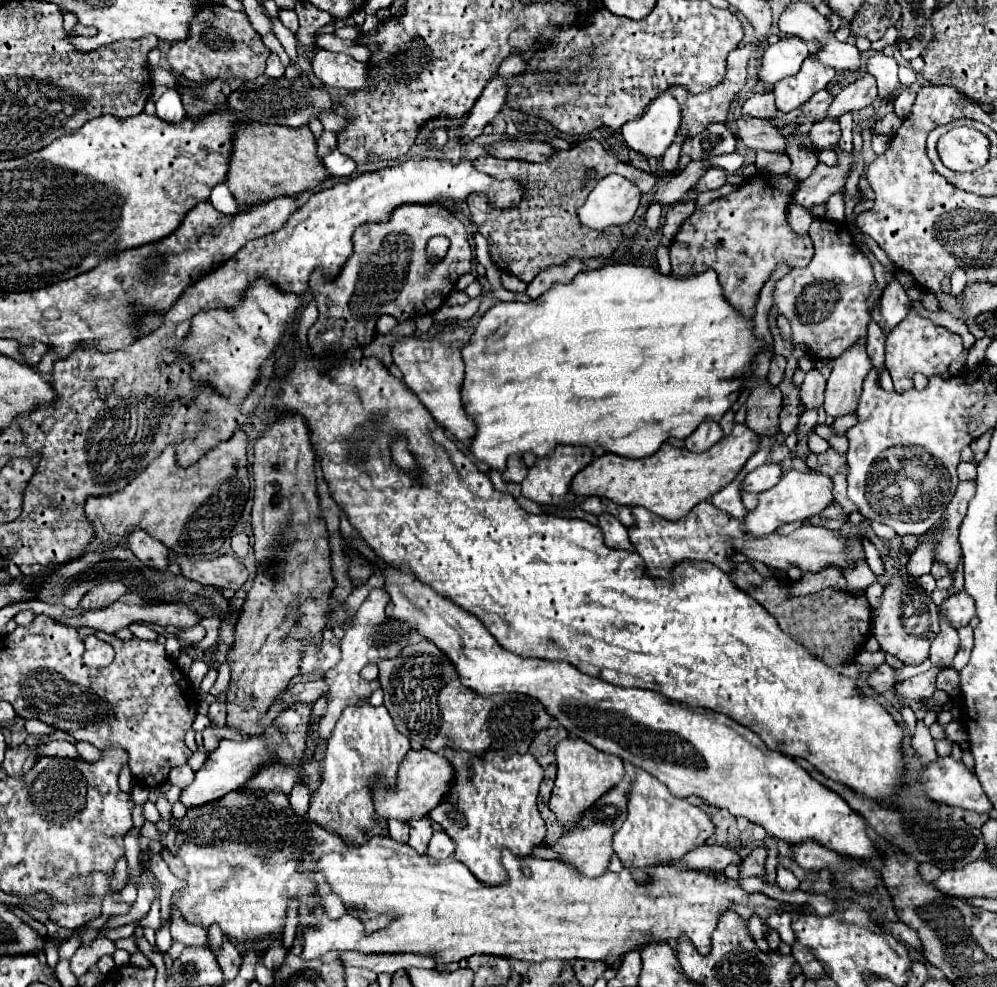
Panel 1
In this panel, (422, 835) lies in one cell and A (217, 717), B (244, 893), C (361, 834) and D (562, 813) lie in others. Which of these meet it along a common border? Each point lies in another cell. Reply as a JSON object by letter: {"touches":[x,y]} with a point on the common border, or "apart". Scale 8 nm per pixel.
{"A":"apart","B":{"touches":[416,850]},"C":"apart","D":"apart"}

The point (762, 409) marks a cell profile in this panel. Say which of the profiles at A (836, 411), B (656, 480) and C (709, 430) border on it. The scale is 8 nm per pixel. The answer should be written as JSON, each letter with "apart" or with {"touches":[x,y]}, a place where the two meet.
{"A":"apart","B":{"touches":[753,430]},"C":"apart"}

